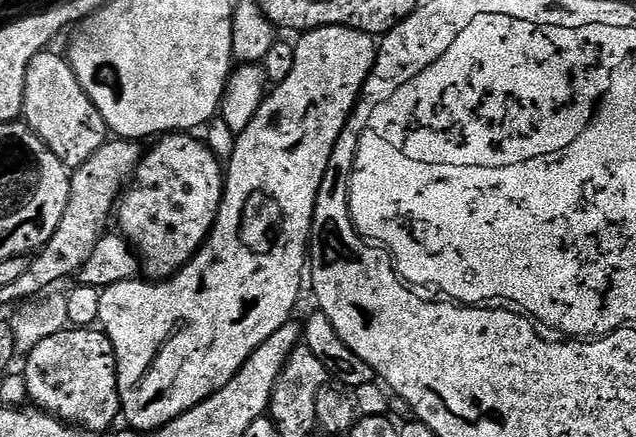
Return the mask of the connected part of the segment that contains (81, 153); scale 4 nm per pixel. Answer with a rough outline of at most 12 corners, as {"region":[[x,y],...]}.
{"region":[[53,50],[28,64],[22,119],[69,170],[109,140]]}

